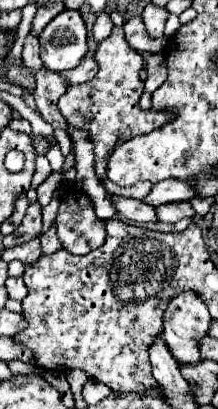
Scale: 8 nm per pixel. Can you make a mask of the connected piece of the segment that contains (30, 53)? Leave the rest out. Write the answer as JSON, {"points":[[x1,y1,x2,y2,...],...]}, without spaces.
{"points":[[29,32,27,38,25,38,23,64,27,64,27,68,31,68,33,74,43,68,43,62,41,62,41,58,39,58,39,36,35,36,33,32]]}

